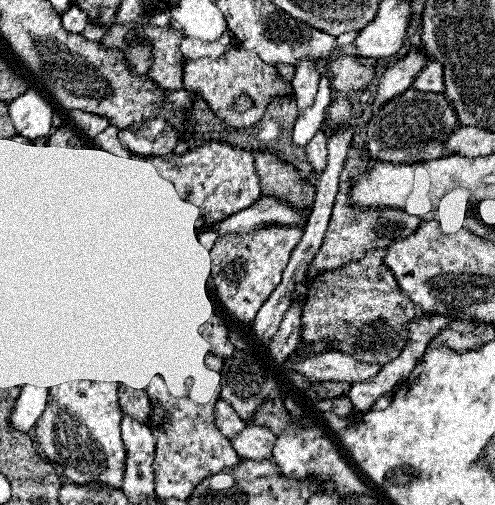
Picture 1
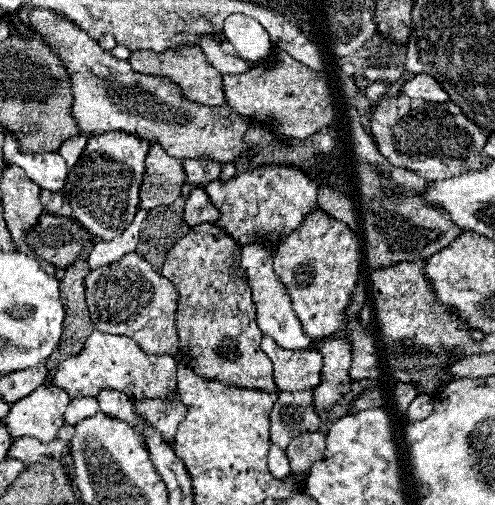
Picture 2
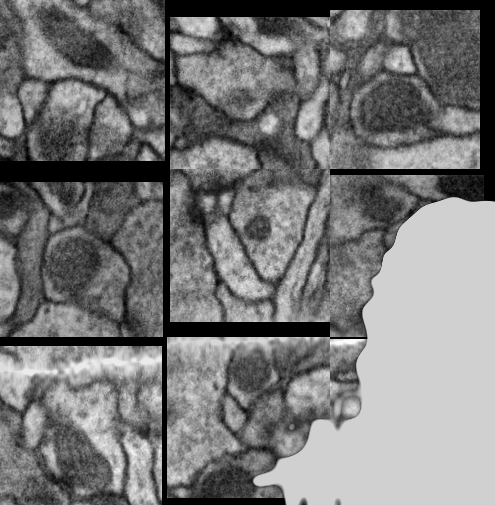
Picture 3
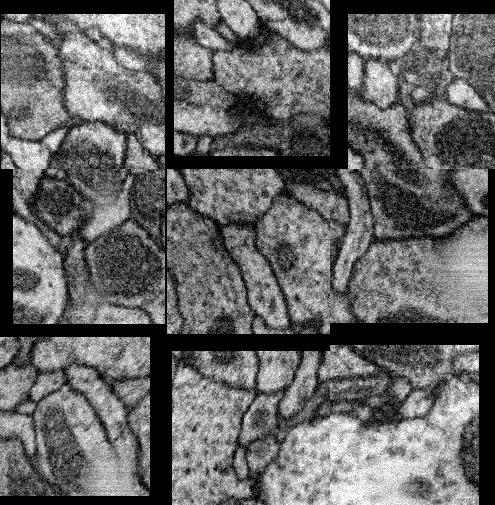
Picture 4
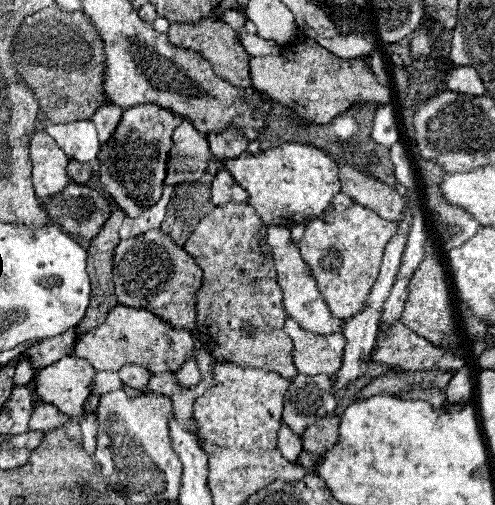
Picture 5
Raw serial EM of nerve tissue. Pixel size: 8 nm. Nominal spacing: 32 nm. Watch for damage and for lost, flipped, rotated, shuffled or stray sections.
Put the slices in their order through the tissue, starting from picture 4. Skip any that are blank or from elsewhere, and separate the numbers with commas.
4, 2, 5, 3, 1

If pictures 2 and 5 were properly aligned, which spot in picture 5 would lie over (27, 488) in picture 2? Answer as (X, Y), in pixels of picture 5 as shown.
(49, 458)

